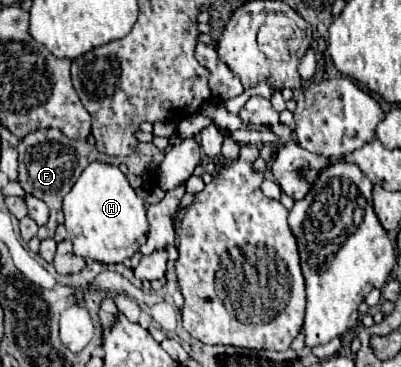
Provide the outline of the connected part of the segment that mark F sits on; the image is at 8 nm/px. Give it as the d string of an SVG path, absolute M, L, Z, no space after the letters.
M40 129L40 131L34 131L30 135L26 135L20 145L18 145L18 151L20 151L20 157L18 157L18 183L22 185L22 189L26 193L32 193L34 197L42 199L48 207L50 207L50 217L48 217L48 223L42 225L36 233L36 237L32 237L28 241L28 247L30 251L38 253L38 245L42 239L46 237L54 237L54 229L56 225L64 223L64 215L62 215L62 197L64 193L68 193L72 189L72 183L76 183L80 171L84 165L88 165L90 161L104 161L104 163L110 163L110 157L96 151L96 147L88 145L88 143L72 143L68 147L68 137L64 137L60 131L56 129Z

